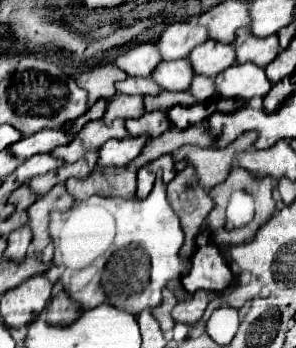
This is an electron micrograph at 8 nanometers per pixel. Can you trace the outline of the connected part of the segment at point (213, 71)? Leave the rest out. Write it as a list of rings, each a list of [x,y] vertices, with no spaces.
[[[209,39],[191,51],[189,61],[193,63],[197,75],[215,77],[235,63],[235,47]]]

